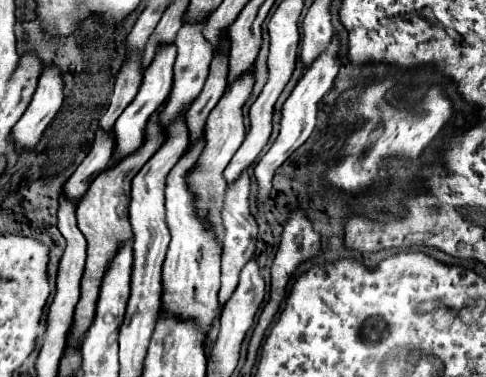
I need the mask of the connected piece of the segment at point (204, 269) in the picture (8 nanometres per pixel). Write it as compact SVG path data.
M205 135L199 137L193 147L185 153L185 157L173 167L169 173L167 189L165 189L165 209L167 209L167 225L171 231L169 251L163 263L163 285L165 285L165 307L171 315L181 315L187 319L195 319L205 331L213 317L217 315L217 289L219 289L219 267L223 245L205 215L197 209L197 197L189 189L189 173L197 165L205 149Z

